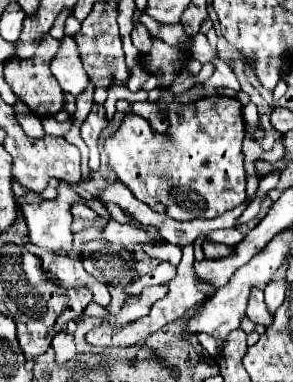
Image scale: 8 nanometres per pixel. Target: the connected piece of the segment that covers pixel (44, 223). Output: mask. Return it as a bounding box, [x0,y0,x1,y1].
[21,179,112,251]

